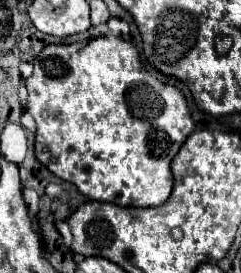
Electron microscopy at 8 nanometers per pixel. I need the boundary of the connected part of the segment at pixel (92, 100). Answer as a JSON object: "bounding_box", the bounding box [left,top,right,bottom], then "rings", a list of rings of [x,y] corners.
{"bounding_box":[25,37,193,207],"rings":[[[97,37],[91,39],[87,45],[47,45],[33,61],[33,75],[25,81],[27,91],[29,91],[29,99],[27,99],[27,111],[31,113],[31,117],[37,123],[37,137],[35,137],[35,157],[57,177],[61,177],[63,181],[73,183],[85,197],[89,199],[99,199],[99,201],[109,201],[121,207],[159,207],[163,205],[173,189],[173,175],[171,175],[171,161],[177,155],[179,147],[185,143],[185,139],[189,137],[189,133],[193,131],[193,119],[191,119],[191,111],[187,105],[185,95],[167,83],[161,83],[159,79],[151,77],[141,61],[139,61],[139,51],[133,43],[121,39],[121,37]]]}

